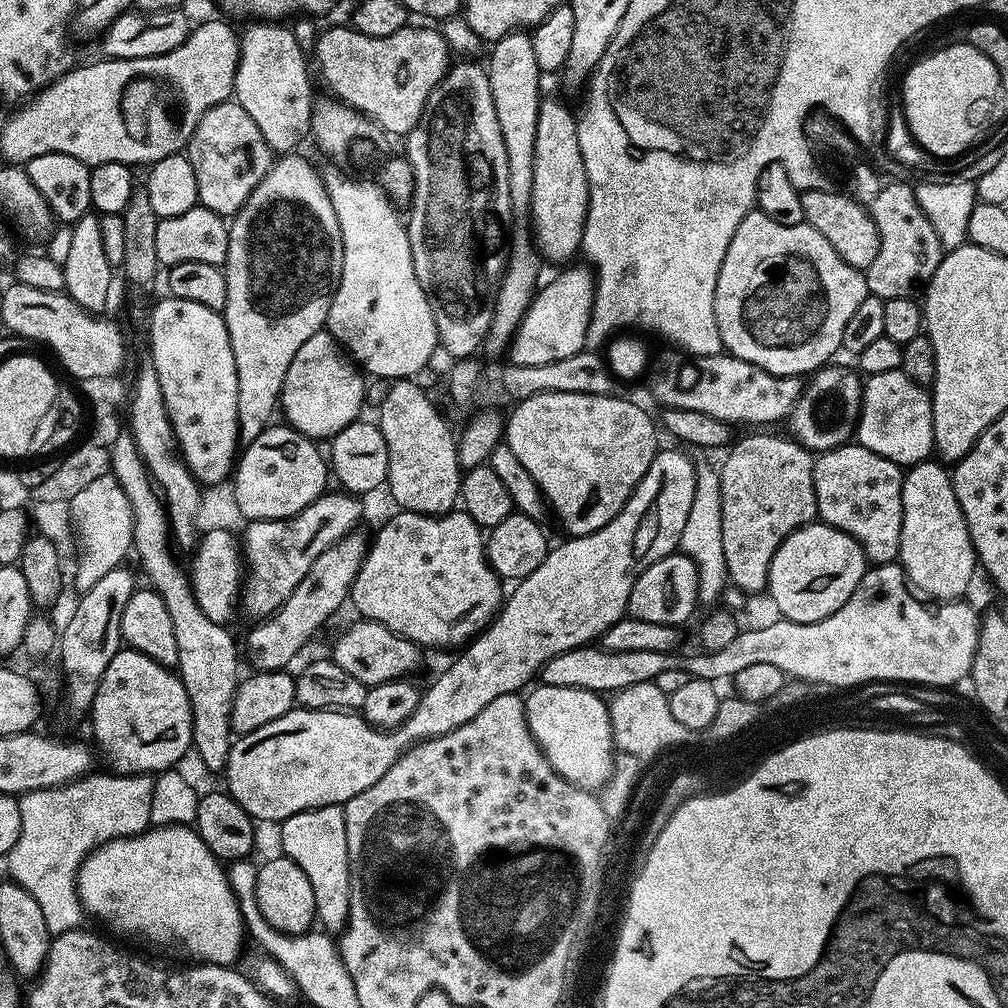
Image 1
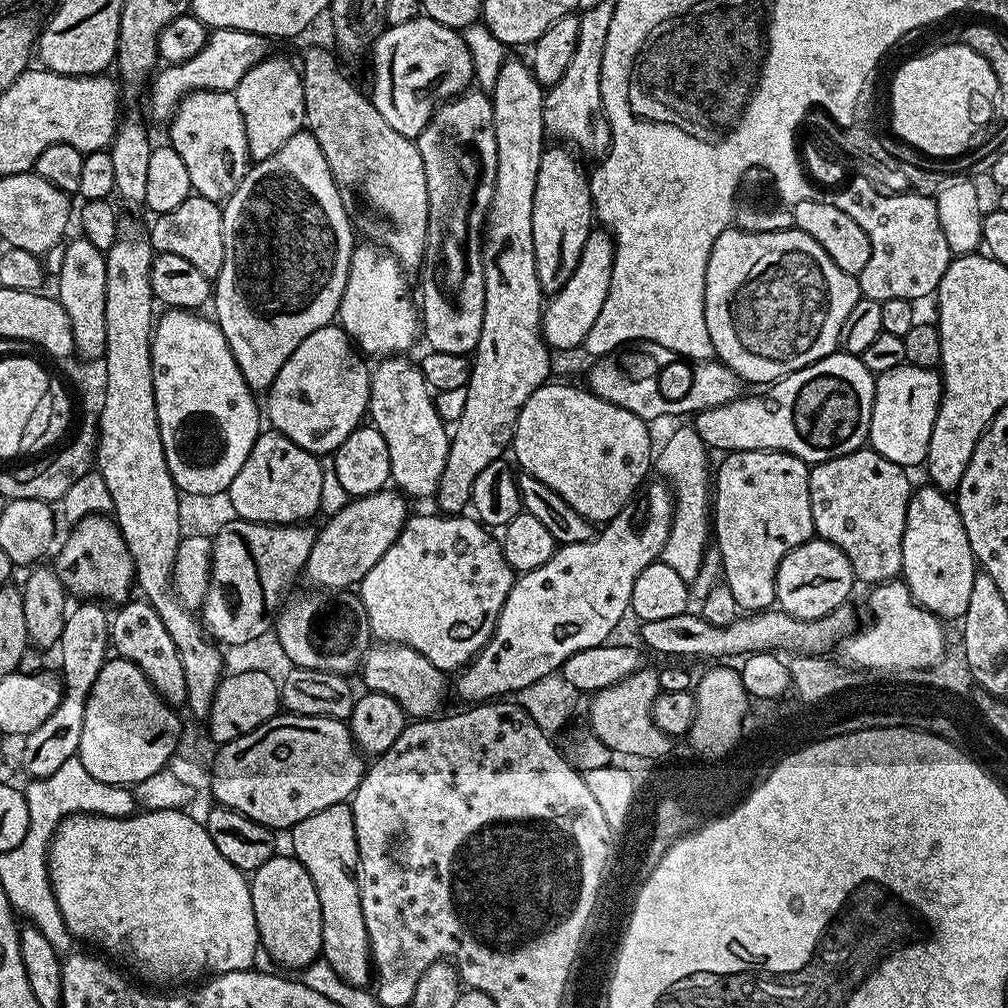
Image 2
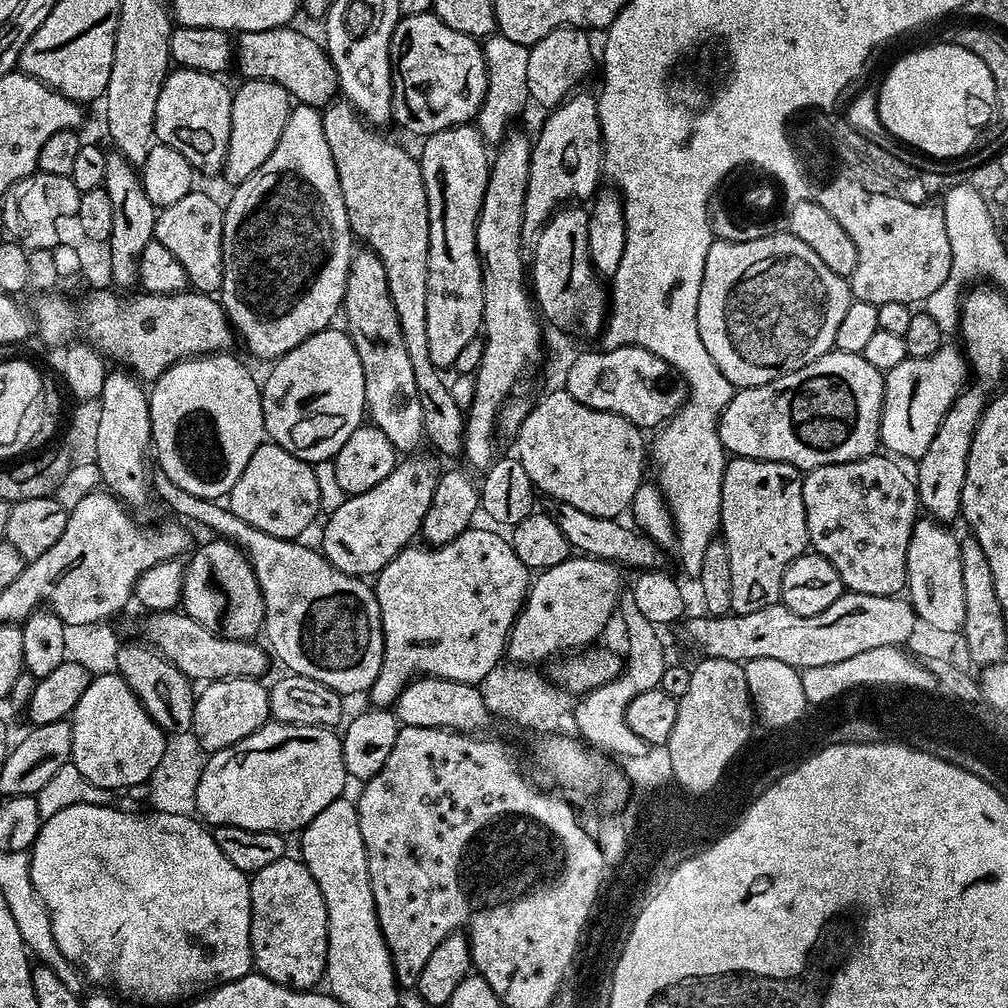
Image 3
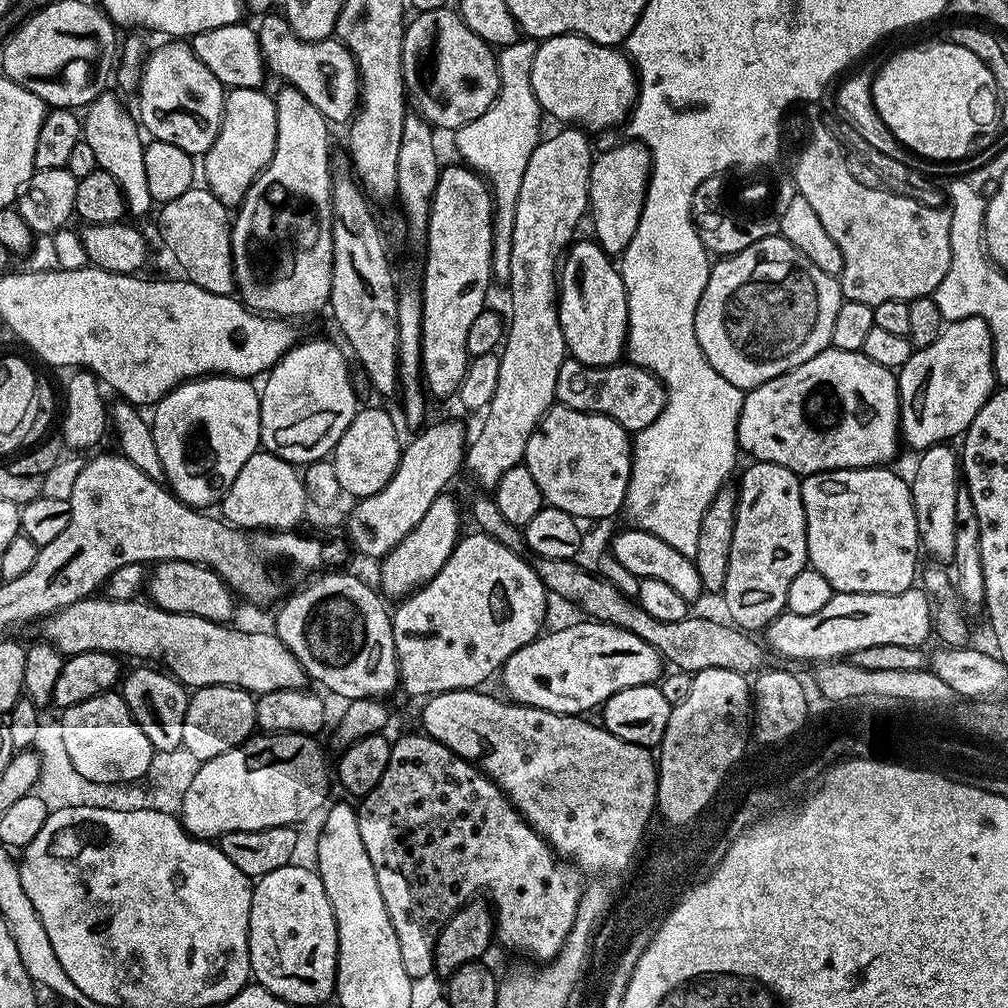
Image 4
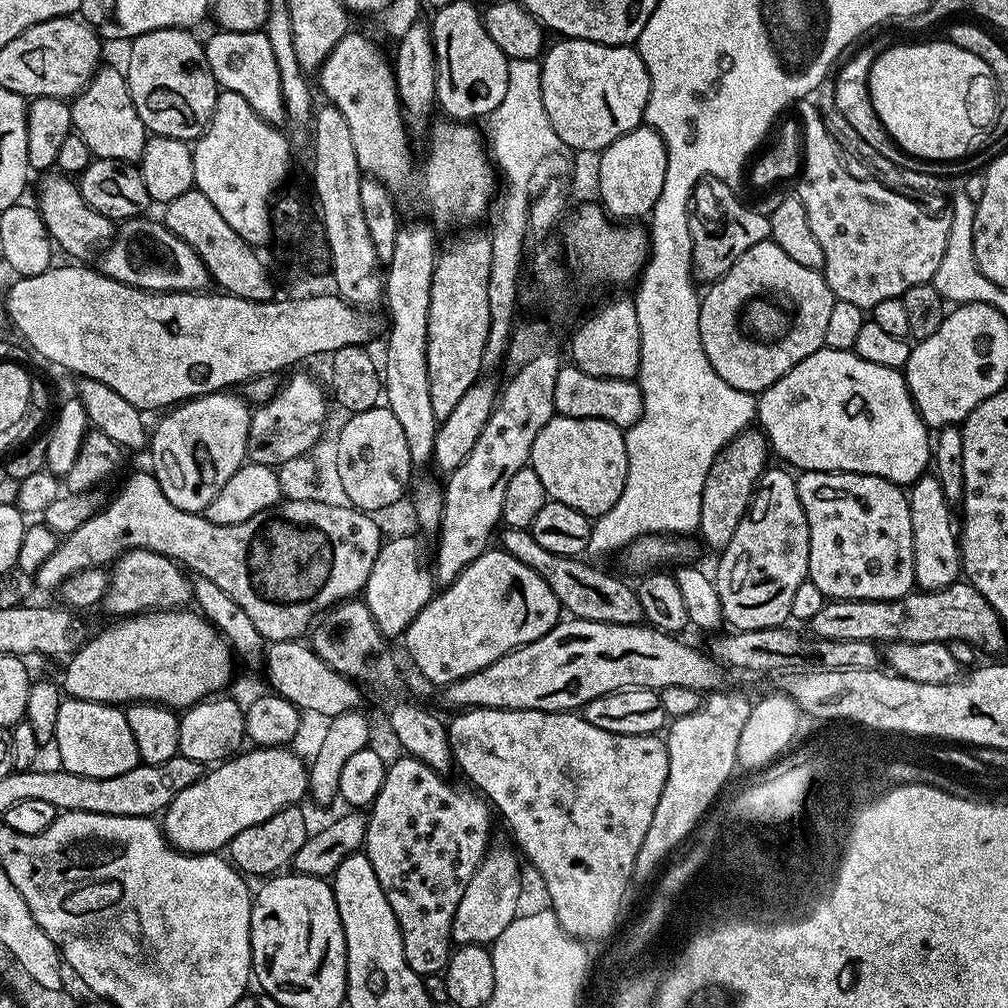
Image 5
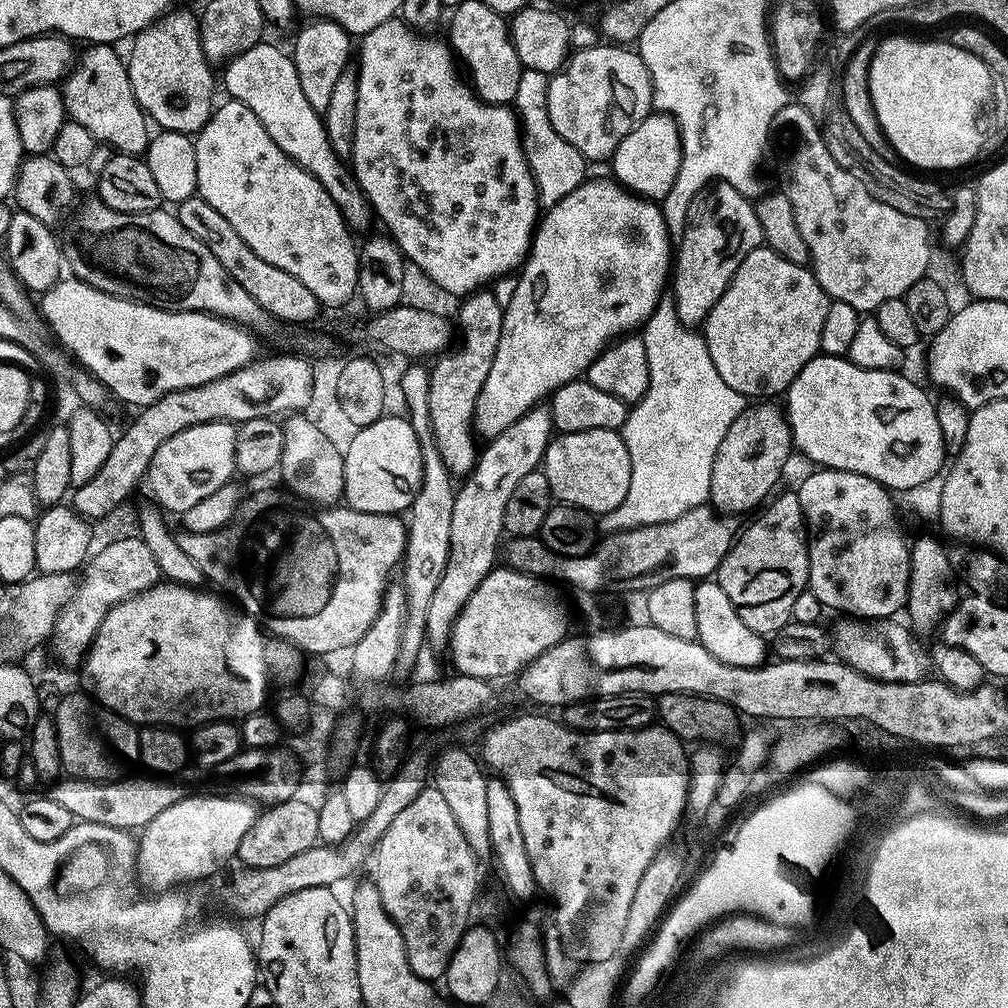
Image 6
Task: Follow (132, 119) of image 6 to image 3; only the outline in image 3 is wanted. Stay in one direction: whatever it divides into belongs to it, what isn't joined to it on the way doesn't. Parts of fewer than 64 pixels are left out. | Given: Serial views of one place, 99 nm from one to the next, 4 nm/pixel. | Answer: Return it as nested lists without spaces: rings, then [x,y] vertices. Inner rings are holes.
[[[115,150],[109,151],[106,158],[104,189],[106,194],[110,194],[110,202],[114,209],[114,230],[110,230],[110,238],[107,241],[113,271],[112,283],[117,289],[132,290],[137,287],[140,279],[138,261],[142,250],[146,250],[146,246],[156,235],[158,209],[152,205],[150,198],[146,198],[139,171]]]

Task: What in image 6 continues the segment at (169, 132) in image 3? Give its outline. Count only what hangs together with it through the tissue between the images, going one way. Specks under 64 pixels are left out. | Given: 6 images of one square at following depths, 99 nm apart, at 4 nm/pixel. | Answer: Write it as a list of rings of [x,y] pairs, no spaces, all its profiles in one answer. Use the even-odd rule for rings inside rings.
[[[176,11],[157,16],[131,37],[132,49],[128,56],[126,52],[128,77],[134,98],[157,129],[195,134],[212,115],[212,72],[200,46],[197,17]]]

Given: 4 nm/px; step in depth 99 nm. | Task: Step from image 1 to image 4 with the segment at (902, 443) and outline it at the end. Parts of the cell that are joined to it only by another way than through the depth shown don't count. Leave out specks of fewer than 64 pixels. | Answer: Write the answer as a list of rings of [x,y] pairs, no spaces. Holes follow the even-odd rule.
[[[971,316],[945,323],[944,329],[930,342],[930,346],[917,348],[912,357],[898,370],[900,390],[900,435],[903,443],[915,450],[933,448],[935,444],[952,442],[968,431],[970,422],[997,387],[996,371],[992,365],[992,331],[982,318]]]

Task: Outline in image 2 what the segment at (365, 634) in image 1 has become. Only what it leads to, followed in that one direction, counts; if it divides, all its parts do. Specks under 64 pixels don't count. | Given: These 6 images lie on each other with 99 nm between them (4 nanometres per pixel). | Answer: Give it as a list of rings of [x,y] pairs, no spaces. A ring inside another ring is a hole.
[[[376,642],[364,655],[364,662],[358,676],[364,679],[364,688],[369,692],[390,694],[402,706],[405,717],[432,718],[441,711],[440,708],[450,696],[450,680],[445,673],[430,662],[430,658],[422,658],[418,650],[410,650],[410,646]]]

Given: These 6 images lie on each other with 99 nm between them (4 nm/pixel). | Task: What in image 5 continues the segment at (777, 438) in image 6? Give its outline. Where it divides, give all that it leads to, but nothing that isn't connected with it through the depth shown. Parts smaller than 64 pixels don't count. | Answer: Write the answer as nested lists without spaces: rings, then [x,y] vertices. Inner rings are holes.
[[[745,430],[717,454],[716,460],[706,474],[706,486],[702,486],[702,510],[700,511],[700,526],[698,536],[704,539],[708,548],[723,550],[734,538],[734,530],[738,530],[738,522],[748,512],[752,496],[756,493],[756,484],[760,475],[769,467],[770,449],[768,437],[763,431]]]

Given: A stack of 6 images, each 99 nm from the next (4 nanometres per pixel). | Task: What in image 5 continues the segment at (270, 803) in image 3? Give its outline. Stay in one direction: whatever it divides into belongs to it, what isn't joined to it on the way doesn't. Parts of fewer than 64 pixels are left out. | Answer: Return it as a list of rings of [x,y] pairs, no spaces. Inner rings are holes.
[[[291,747],[257,748],[241,751],[239,754],[215,765],[205,771],[199,780],[186,786],[170,802],[162,813],[164,837],[174,848],[193,854],[216,854],[227,849],[229,842],[246,826],[258,826],[258,822],[266,822],[274,814],[284,808],[290,808],[301,803],[303,796],[309,795],[308,772],[305,761],[292,752]]]

